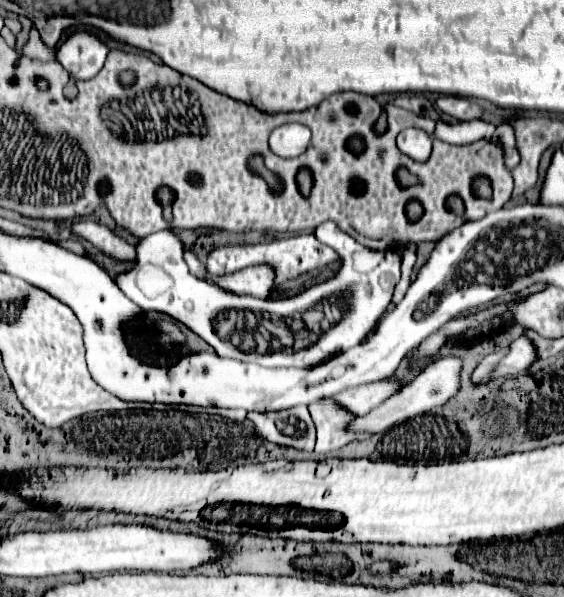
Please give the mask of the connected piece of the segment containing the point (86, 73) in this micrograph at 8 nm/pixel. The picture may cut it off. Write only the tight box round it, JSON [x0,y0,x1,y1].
[58,33,108,79]

